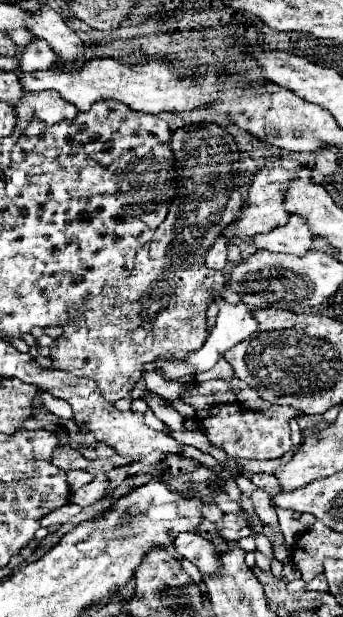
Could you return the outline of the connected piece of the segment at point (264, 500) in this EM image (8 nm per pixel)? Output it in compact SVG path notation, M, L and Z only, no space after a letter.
M256 488L250 494L250 498L252 498L252 506L254 506L256 514L264 520L264 524L270 526L270 528L274 528L274 530L280 530L276 510L272 510L272 506L270 506L270 494L268 492L262 492L260 488Z

